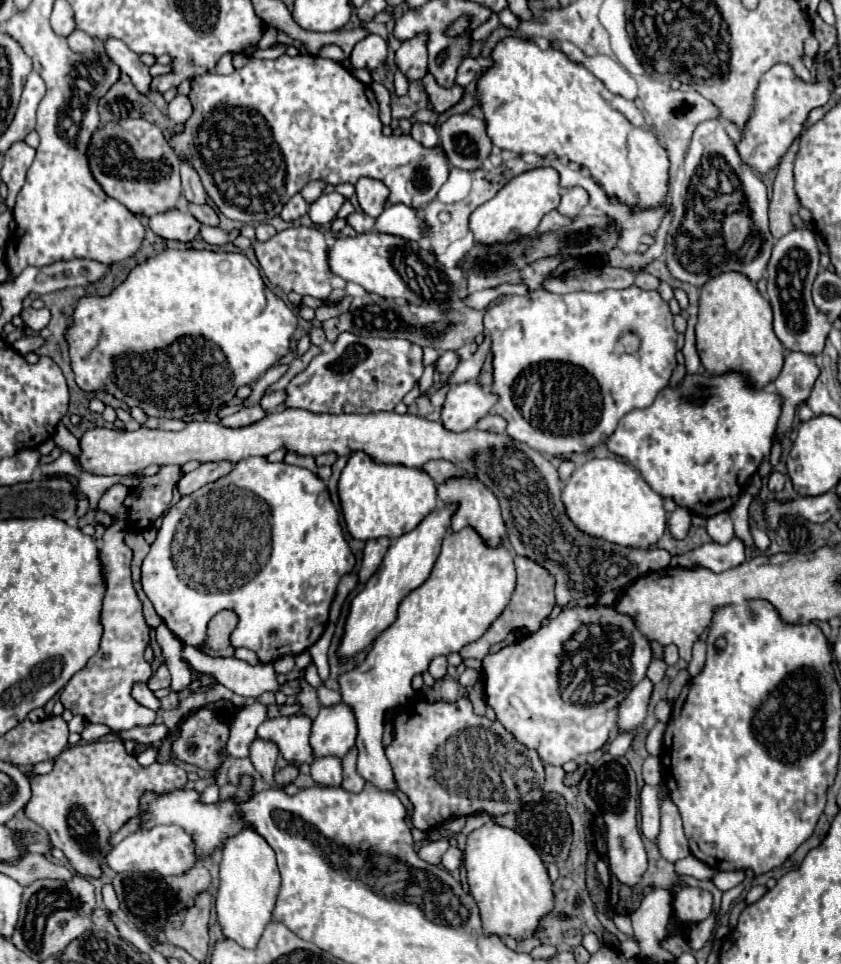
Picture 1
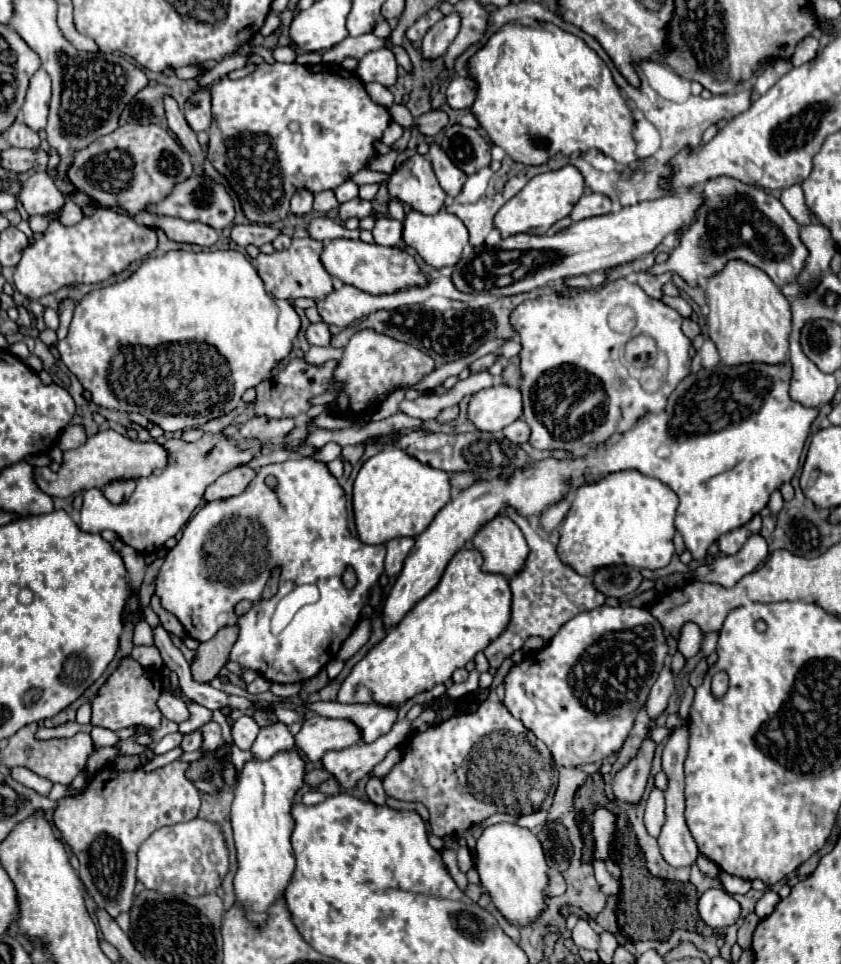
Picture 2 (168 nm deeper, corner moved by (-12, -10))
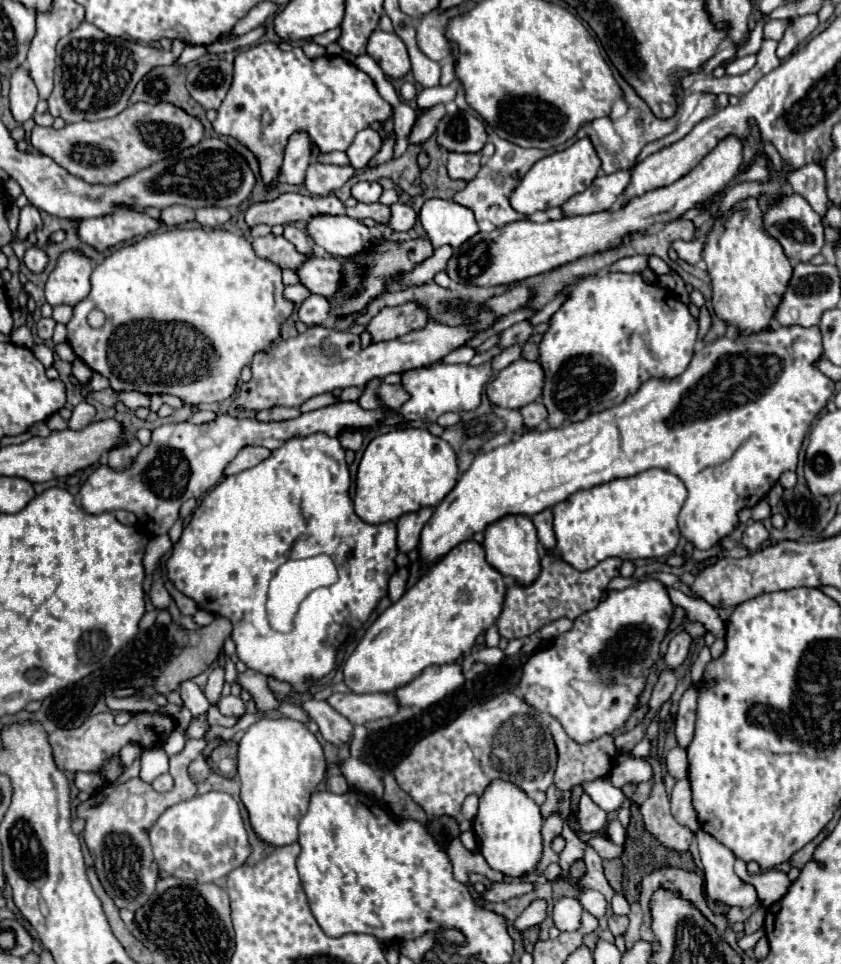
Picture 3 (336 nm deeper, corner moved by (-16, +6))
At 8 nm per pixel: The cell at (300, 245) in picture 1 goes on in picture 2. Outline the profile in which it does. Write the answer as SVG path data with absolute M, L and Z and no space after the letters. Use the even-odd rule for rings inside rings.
M294 238L288 250L260 254L254 260L254 266L260 278L264 280L266 292L270 292L274 298L284 298L288 302L296 298L324 300L330 292L334 292L334 282L332 282L332 276L326 272L324 264L320 262L322 252L324 252L324 242L314 240L314 238Z

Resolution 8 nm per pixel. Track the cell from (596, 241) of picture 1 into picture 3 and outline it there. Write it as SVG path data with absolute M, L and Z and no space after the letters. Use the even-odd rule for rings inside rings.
M726 136L688 176L682 176L680 180L676 180L676 184L670 184L668 188L658 188L656 192L648 192L648 196L640 196L640 200L632 200L628 208L620 208L616 214L596 212L588 216L550 220L544 224L520 220L498 228L494 234L478 232L454 250L452 258L448 260L446 274L454 282L470 286L510 286L514 282L546 274L586 254L604 252L612 246L618 246L632 232L640 232L652 224L668 224L678 220L686 210L722 190L738 174L742 162L744 142L736 136Z

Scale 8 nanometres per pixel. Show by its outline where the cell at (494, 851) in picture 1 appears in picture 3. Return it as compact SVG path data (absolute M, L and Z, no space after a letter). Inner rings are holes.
M492 780L480 796L480 808L472 820L474 834L480 840L480 854L494 868L506 876L524 876L532 872L542 856L542 814L538 804L514 782Z

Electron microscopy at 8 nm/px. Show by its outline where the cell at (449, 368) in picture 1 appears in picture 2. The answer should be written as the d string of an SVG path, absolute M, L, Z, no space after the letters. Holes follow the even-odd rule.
M488 354L488 356L484 356L484 358L478 358L478 360L474 360L472 364L470 364L470 372L482 372L482 370L488 370L492 364L494 364L494 360L496 360L498 356L496 354Z

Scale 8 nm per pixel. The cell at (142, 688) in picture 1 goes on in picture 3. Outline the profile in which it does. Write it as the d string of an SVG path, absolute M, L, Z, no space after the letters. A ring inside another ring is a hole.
M188 680L188 682L184 682L184 684L180 686L180 694L182 694L184 706L186 706L194 716L206 714L208 708L212 706L212 704L208 702L208 698L204 696L204 692L202 692L192 680Z

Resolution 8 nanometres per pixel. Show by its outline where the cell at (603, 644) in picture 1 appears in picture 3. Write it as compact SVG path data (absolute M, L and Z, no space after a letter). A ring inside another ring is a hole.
M654 578L640 580L624 590L612 590L610 596L598 604L598 608L578 616L572 630L560 634L554 640L554 646L544 648L536 652L536 656L528 658L528 664L524 664L524 680L520 682L524 700L536 710L554 716L566 734L578 744L588 744L604 734L612 734L632 716L634 704L644 690L648 672L658 662L658 648L668 630L670 618L672 602L668 598L668 590Z

